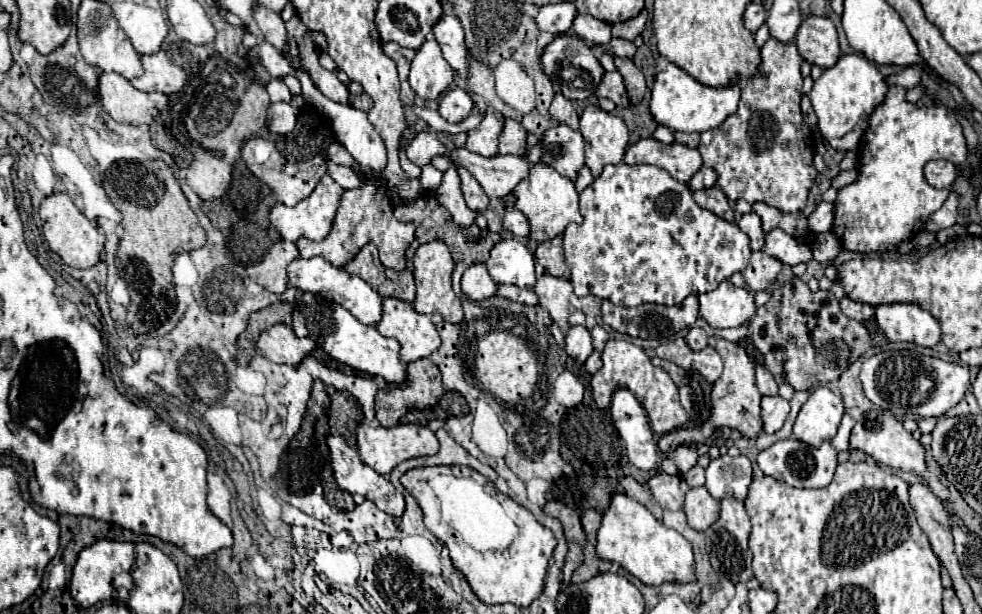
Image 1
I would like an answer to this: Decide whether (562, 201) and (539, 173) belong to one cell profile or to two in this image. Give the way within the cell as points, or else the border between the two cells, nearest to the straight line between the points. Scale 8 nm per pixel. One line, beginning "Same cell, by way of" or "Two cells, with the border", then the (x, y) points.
Same cell, by way of (551, 185)

